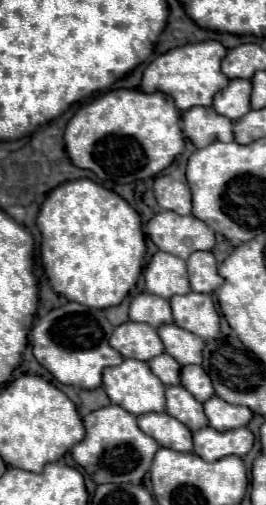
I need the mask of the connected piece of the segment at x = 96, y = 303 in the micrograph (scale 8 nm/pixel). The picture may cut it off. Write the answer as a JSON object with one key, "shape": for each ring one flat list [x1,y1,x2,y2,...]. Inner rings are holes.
{"shape":[[82,178,56,186,44,200,36,226,42,232,42,266,56,294,88,308,118,306,142,272,146,252,138,212,116,192]]}

